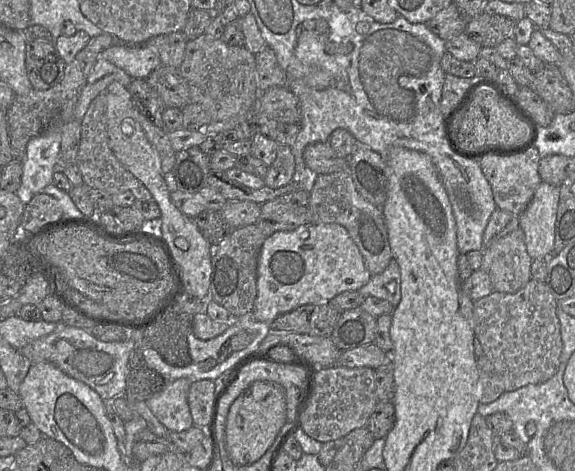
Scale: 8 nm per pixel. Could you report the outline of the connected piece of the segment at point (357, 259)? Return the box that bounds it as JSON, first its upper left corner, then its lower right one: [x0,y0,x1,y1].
[253,223,371,324]

